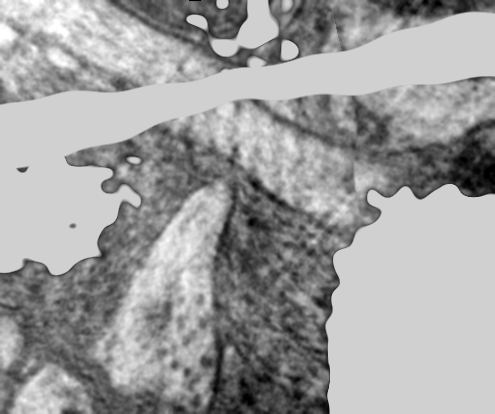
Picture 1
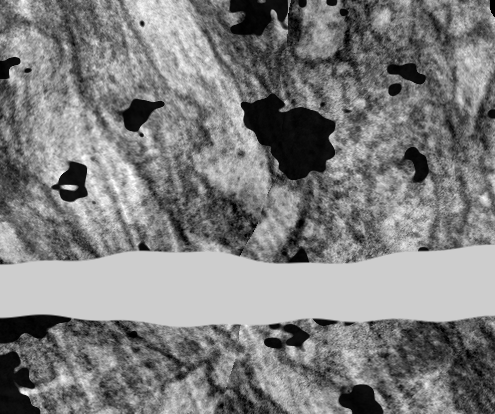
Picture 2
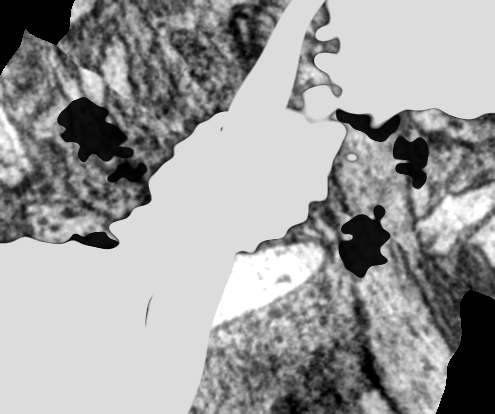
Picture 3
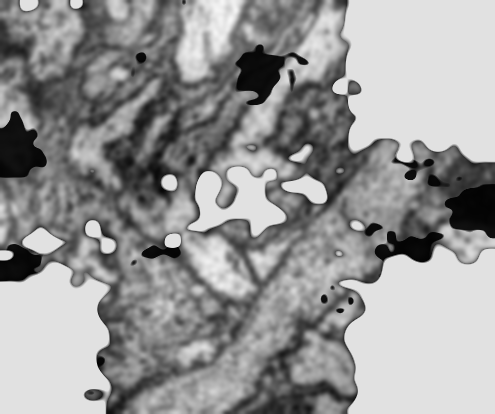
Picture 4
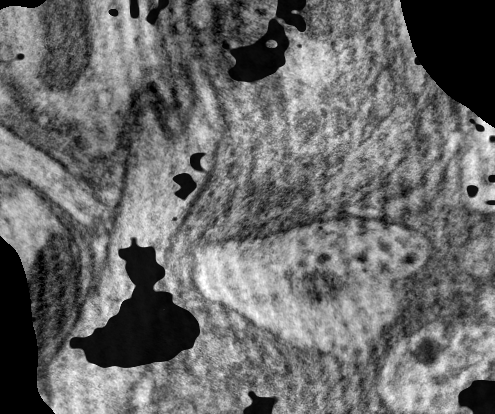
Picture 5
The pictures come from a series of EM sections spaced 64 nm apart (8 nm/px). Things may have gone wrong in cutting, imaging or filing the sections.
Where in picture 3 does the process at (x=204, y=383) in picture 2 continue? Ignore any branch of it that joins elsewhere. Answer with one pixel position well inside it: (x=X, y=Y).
(x=442, y=227)

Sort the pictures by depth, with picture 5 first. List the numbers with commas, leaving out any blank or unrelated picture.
5, 1, 3, 4, 2

